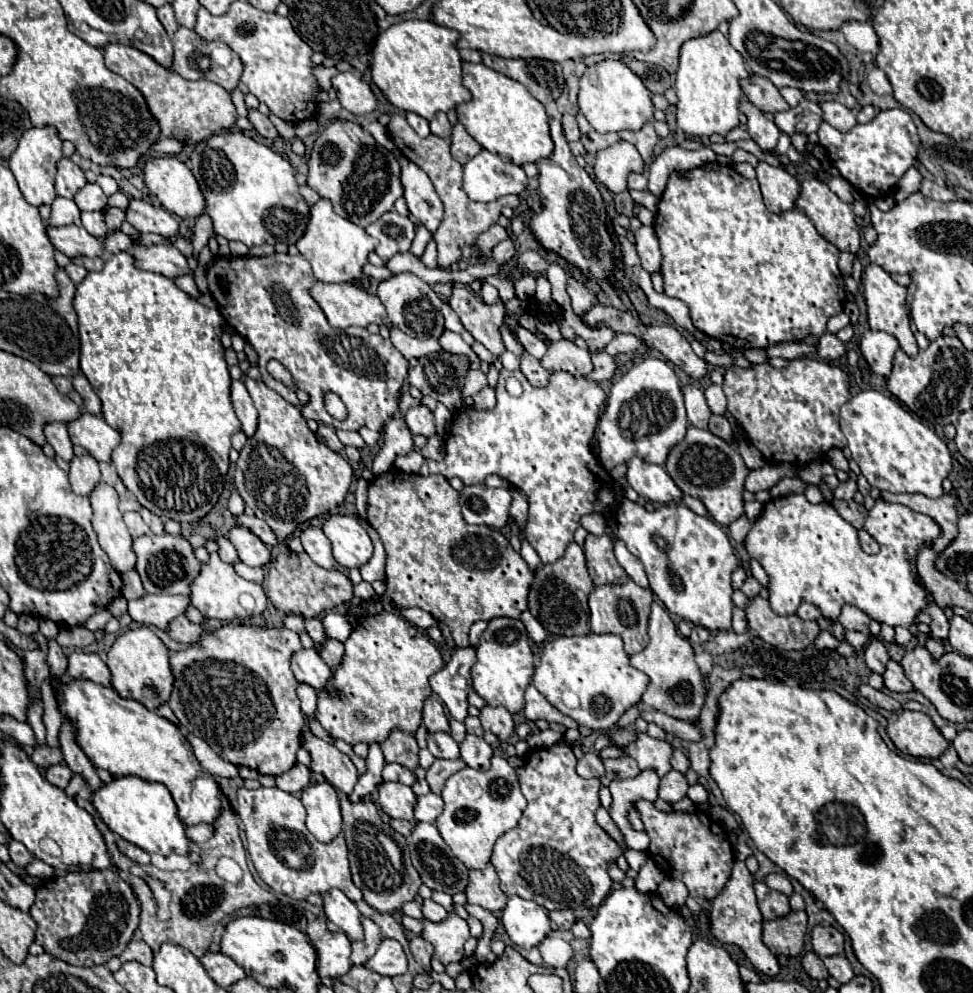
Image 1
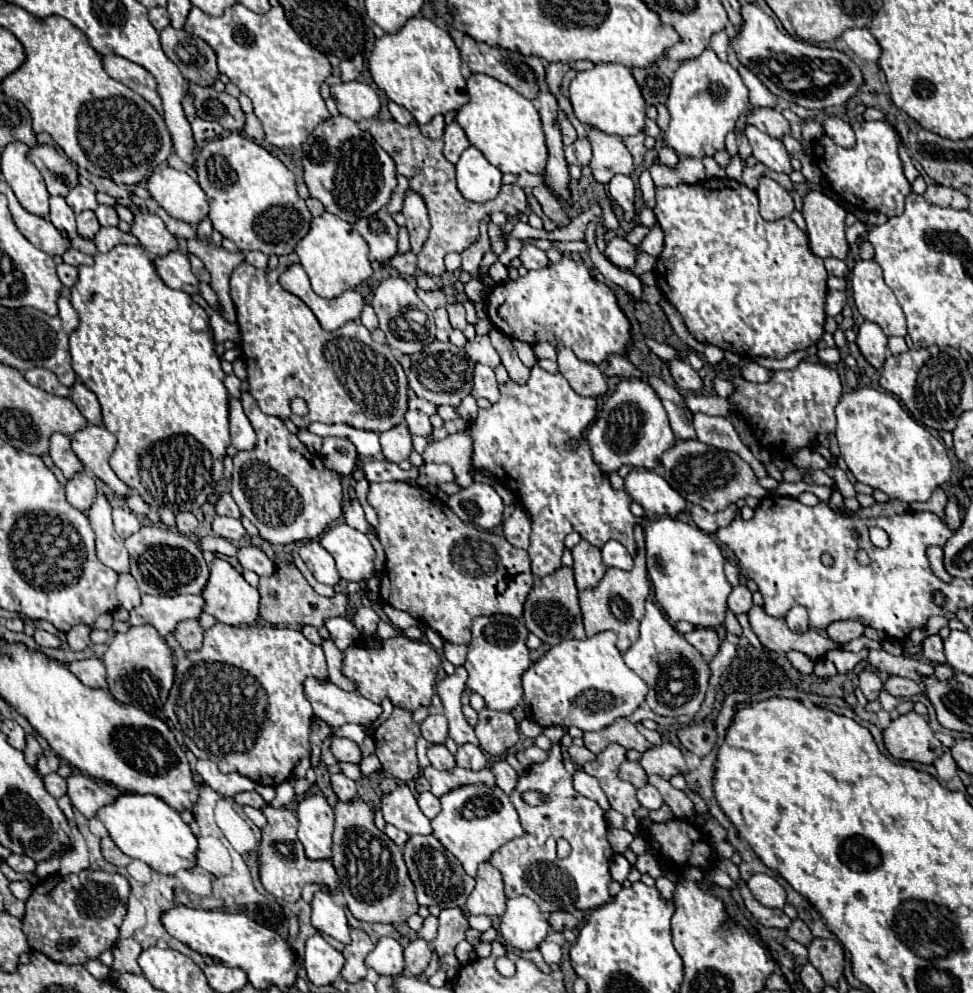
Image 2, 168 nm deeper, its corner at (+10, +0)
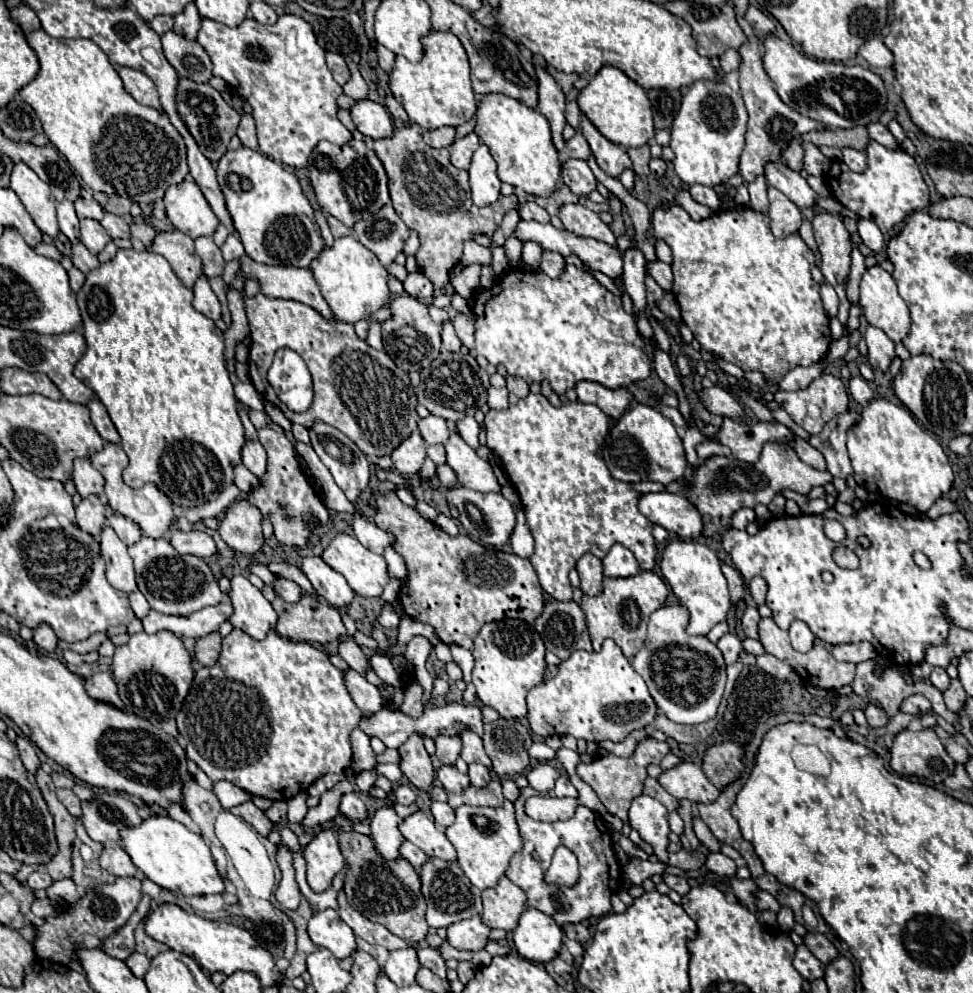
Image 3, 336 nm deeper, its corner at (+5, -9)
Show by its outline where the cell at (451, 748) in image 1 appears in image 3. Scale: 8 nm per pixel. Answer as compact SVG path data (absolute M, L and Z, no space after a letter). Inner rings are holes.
M448 764L440 766L440 768L436 770L436 776L438 776L438 780L442 782L442 786L444 786L448 792L462 792L462 790L470 784L470 780L468 780L466 774L460 774L460 772L456 770L456 766L448 766Z

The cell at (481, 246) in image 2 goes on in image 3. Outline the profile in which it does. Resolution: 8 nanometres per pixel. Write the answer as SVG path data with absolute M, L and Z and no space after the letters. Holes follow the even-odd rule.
M478 264L466 266L466 268L452 280L452 286L454 286L456 294L464 296L466 300L474 300L474 296L480 292L480 266L478 266Z

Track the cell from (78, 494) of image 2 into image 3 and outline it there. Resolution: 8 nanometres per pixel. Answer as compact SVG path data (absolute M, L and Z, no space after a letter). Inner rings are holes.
M90 494L76 506L76 520L84 532L98 538L106 520L106 506L96 494Z

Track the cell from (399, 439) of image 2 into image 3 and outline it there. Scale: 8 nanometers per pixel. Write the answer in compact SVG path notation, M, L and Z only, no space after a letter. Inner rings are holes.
M412 432L392 454L394 468L404 476L414 476L420 472L424 458L426 458L426 442L422 440L420 432Z

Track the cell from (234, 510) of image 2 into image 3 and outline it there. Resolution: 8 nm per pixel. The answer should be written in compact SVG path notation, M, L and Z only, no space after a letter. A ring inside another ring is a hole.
M244 498L230 504L218 532L230 548L246 554L258 552L264 544L260 510L250 506Z

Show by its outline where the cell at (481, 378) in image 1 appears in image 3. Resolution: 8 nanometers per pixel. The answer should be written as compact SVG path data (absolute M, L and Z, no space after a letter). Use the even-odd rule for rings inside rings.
M488 388L488 406L494 410L506 410L508 408L508 390L506 388Z

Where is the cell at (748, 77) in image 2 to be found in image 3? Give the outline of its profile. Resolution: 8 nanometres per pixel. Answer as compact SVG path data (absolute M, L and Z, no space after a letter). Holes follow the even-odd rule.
M738 18L738 24L742 28L742 32L748 36L748 42L742 44L742 48L738 48L740 52L740 92L742 98L746 102L746 110L750 114L748 120L748 132L746 132L746 144L744 144L744 152L740 156L740 174L744 178L746 184L750 184L756 176L764 174L764 162L780 160L780 152L786 148L790 138L802 136L810 130L818 130L824 128L820 122L814 122L812 118L802 116L800 112L788 108L780 96L776 94L764 66L762 66L762 42L760 38L754 34L754 28L750 26L750 22L746 22L744 18Z

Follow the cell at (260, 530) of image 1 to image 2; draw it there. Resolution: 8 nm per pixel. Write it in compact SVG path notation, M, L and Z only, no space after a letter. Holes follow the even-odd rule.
M215 517L211 523L211 529L215 535L225 537L225 539L233 539L233 541L241 541L247 535L241 521L237 521L233 517Z

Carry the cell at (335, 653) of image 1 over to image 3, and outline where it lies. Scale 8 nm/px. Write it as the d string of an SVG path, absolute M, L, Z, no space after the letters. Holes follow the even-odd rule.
M354 668L344 670L344 682L346 682L348 694L352 696L352 700L362 712L376 712L382 708L382 696L378 688L366 682Z

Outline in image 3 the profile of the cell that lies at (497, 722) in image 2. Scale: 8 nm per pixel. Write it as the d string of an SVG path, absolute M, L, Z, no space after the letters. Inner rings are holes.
M500 718L484 724L484 750L492 760L492 768L500 778L526 772L530 764L528 748L532 744L530 732L518 720Z

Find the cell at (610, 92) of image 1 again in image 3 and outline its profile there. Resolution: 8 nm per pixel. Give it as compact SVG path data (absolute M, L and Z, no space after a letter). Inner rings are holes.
M604 66L586 88L580 90L578 106L582 114L604 134L610 142L624 146L624 148L636 148L644 146L654 138L654 122L652 122L652 110L650 100L642 86L638 86L634 80L630 80L622 70L614 66Z

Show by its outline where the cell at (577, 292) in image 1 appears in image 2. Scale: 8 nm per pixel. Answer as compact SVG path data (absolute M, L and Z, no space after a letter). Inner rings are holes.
M563 255L559 263L539 271L529 271L515 281L497 283L487 299L487 315L493 327L521 343L551 343L555 351L571 349L577 359L593 365L603 365L611 355L623 355L633 343L631 323L621 311L615 293L591 277L589 269Z

